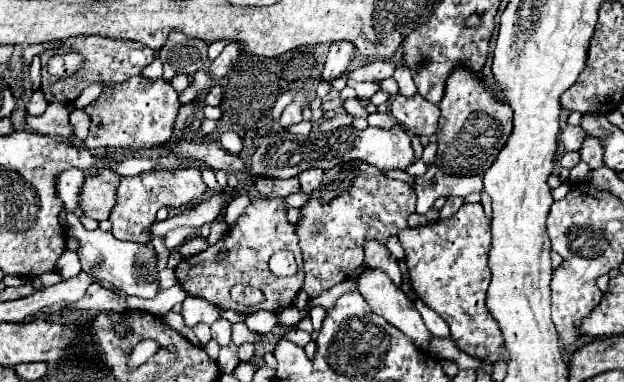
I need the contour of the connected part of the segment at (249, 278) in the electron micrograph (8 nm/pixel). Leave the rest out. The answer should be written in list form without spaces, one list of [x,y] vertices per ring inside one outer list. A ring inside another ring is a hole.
[[[255,199],[251,201],[251,205],[245,209],[245,213],[239,217],[237,225],[233,227],[233,231],[227,233],[225,239],[221,239],[217,245],[209,247],[207,251],[187,257],[179,263],[179,267],[175,269],[177,279],[181,283],[181,287],[195,297],[203,297],[209,303],[215,303],[221,309],[235,309],[242,314],[251,314],[260,309],[267,311],[275,311],[279,313],[281,309],[293,305],[297,293],[303,287],[303,259],[301,259],[301,249],[297,245],[299,237],[295,235],[295,225],[289,223],[287,219],[287,203],[283,199]],[[281,249],[289,249],[295,253],[297,259],[297,267],[299,271],[293,277],[275,277],[269,271],[269,257]],[[225,251],[225,259],[217,261],[217,255]],[[235,283],[243,283],[243,285],[251,285],[263,291],[265,301],[253,307],[244,307],[235,301],[231,301],[231,287]]]

